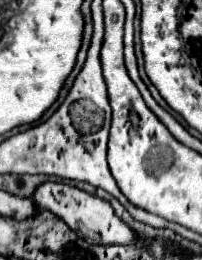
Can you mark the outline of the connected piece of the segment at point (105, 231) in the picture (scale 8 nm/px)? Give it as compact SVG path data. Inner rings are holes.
M44 182L34 190L32 202L42 210L54 212L76 234L80 234L80 238L86 238L88 242L94 242L94 244L132 244L134 242L134 232L114 214L112 206L106 200L92 196L84 190L78 190L74 186L68 186L62 182Z

